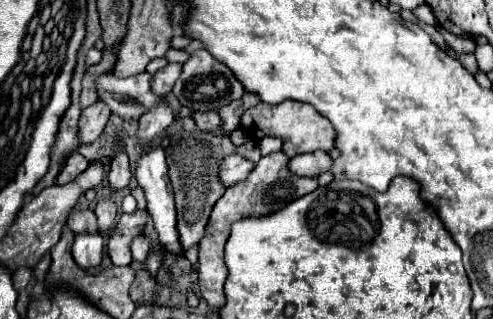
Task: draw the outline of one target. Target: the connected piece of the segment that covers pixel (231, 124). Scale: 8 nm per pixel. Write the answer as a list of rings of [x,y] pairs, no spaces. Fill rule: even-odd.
[[[245,94],[243,98],[239,98],[239,100],[235,100],[235,102],[227,104],[227,106],[223,106],[223,108],[219,110],[219,116],[221,116],[221,120],[223,120],[223,126],[221,126],[223,134],[229,136],[233,130],[237,130],[237,128],[241,126],[241,116],[243,116],[243,112],[249,110],[249,108],[253,108],[253,106],[257,106],[257,104],[259,104],[259,98],[257,98],[255,94]]]

